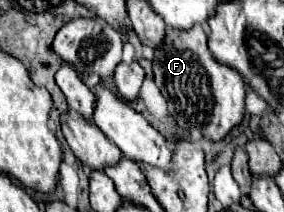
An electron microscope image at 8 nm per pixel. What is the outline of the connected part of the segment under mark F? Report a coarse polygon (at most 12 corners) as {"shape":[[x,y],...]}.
{"shape":[[201,26],[169,32],[155,82],[185,132],[219,142],[245,118],[245,82]]}

